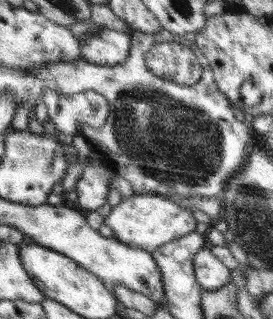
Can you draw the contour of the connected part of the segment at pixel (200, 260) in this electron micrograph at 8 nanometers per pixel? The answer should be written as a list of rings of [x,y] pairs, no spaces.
[[[209,248],[198,251],[193,258],[194,274],[203,290],[222,288],[230,279],[230,269],[211,254]]]

